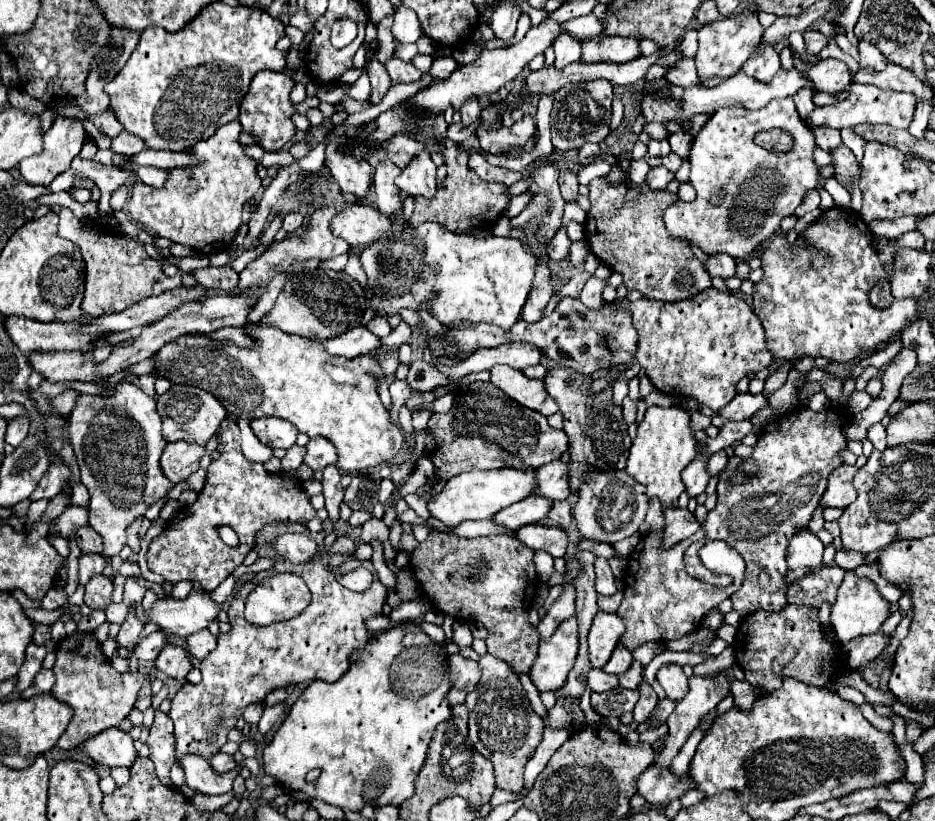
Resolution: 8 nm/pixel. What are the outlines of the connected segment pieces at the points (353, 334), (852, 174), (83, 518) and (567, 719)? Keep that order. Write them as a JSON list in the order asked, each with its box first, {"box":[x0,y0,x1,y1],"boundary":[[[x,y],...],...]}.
[{"box":[320,327,380,357],"boundary":[[[354,327],[344,337],[332,337],[332,341],[320,341],[328,355],[344,355],[344,357],[358,357],[372,349],[380,347],[376,335],[372,335],[364,327]]]},{"box":[834,145,862,211],"boundary":[[[840,145],[834,151],[834,167],[836,167],[836,179],[850,191],[852,195],[852,209],[860,211],[862,207],[862,193],[858,187],[860,181],[860,163],[856,161],[856,155],[846,149],[846,145]]]},{"box":[54,505,88,539],"boundary":[[[70,505],[56,521],[54,521],[54,531],[68,539],[70,535],[76,535],[78,527],[88,523],[88,509],[86,507],[74,507]]]},{"box":[546,699,572,727],"boundary":[[[558,699],[558,703],[556,703],[556,707],[552,707],[552,709],[548,709],[548,717],[546,717],[546,725],[554,725],[554,727],[564,727],[564,725],[568,725],[568,723],[572,723],[572,717],[564,711],[564,707],[562,707],[562,701]]]}]

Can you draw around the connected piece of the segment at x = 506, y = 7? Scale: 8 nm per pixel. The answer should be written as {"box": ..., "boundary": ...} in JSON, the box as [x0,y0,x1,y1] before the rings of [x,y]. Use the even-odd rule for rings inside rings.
{"box":[490,1,522,41],"boundary":[[[502,1],[496,7],[496,11],[492,13],[492,21],[490,21],[494,37],[502,39],[502,41],[510,41],[516,35],[516,23],[518,23],[520,13],[522,11],[520,11],[520,7],[516,3]]]}

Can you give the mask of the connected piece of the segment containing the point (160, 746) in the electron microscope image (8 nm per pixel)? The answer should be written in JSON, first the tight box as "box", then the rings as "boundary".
{"box":[146,711,176,787],"boundary":[[[156,711],[156,719],[150,727],[150,737],[148,737],[146,745],[150,747],[150,759],[156,765],[158,779],[164,785],[174,787],[172,779],[170,779],[170,769],[176,763],[176,741],[174,741],[172,719],[166,713]]]}

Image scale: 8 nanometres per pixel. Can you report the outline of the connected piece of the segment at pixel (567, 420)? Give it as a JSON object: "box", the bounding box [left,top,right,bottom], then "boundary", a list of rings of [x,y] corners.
{"box":[546,367,632,491],"boundary":[[[554,367],[548,369],[546,377],[546,391],[558,403],[564,415],[564,433],[570,439],[570,487],[578,491],[580,477],[584,465],[592,465],[596,469],[624,469],[628,459],[628,449],[632,439],[628,437],[626,423],[622,419],[622,409],[612,401],[612,391],[604,389],[598,395],[590,395],[592,377],[580,375],[574,369]]]}

